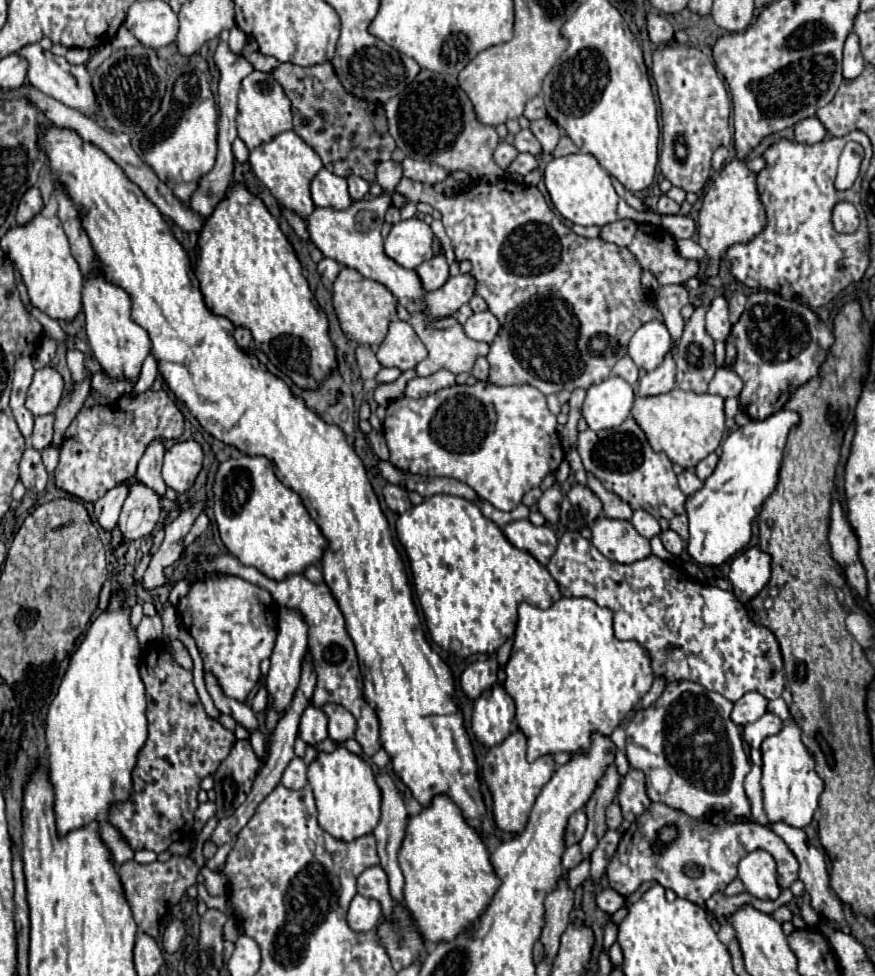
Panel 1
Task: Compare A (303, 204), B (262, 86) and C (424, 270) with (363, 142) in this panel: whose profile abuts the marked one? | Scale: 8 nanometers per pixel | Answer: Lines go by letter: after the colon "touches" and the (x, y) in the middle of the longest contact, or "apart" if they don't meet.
A: touches (309, 146)
B: touches (286, 97)
C: apart

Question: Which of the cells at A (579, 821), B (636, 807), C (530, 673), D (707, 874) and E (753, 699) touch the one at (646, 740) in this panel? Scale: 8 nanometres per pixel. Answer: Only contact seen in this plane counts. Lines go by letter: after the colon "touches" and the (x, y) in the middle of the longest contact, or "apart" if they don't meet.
A: apart
B: touches (647, 791)
C: touches (629, 716)
D: touches (677, 809)
E: touches (731, 719)

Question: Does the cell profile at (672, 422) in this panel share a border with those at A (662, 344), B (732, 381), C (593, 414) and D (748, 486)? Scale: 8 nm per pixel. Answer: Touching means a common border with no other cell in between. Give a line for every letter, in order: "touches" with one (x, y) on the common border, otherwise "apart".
A: apart
B: touches (716, 395)
C: touches (632, 404)
D: touches (722, 440)

